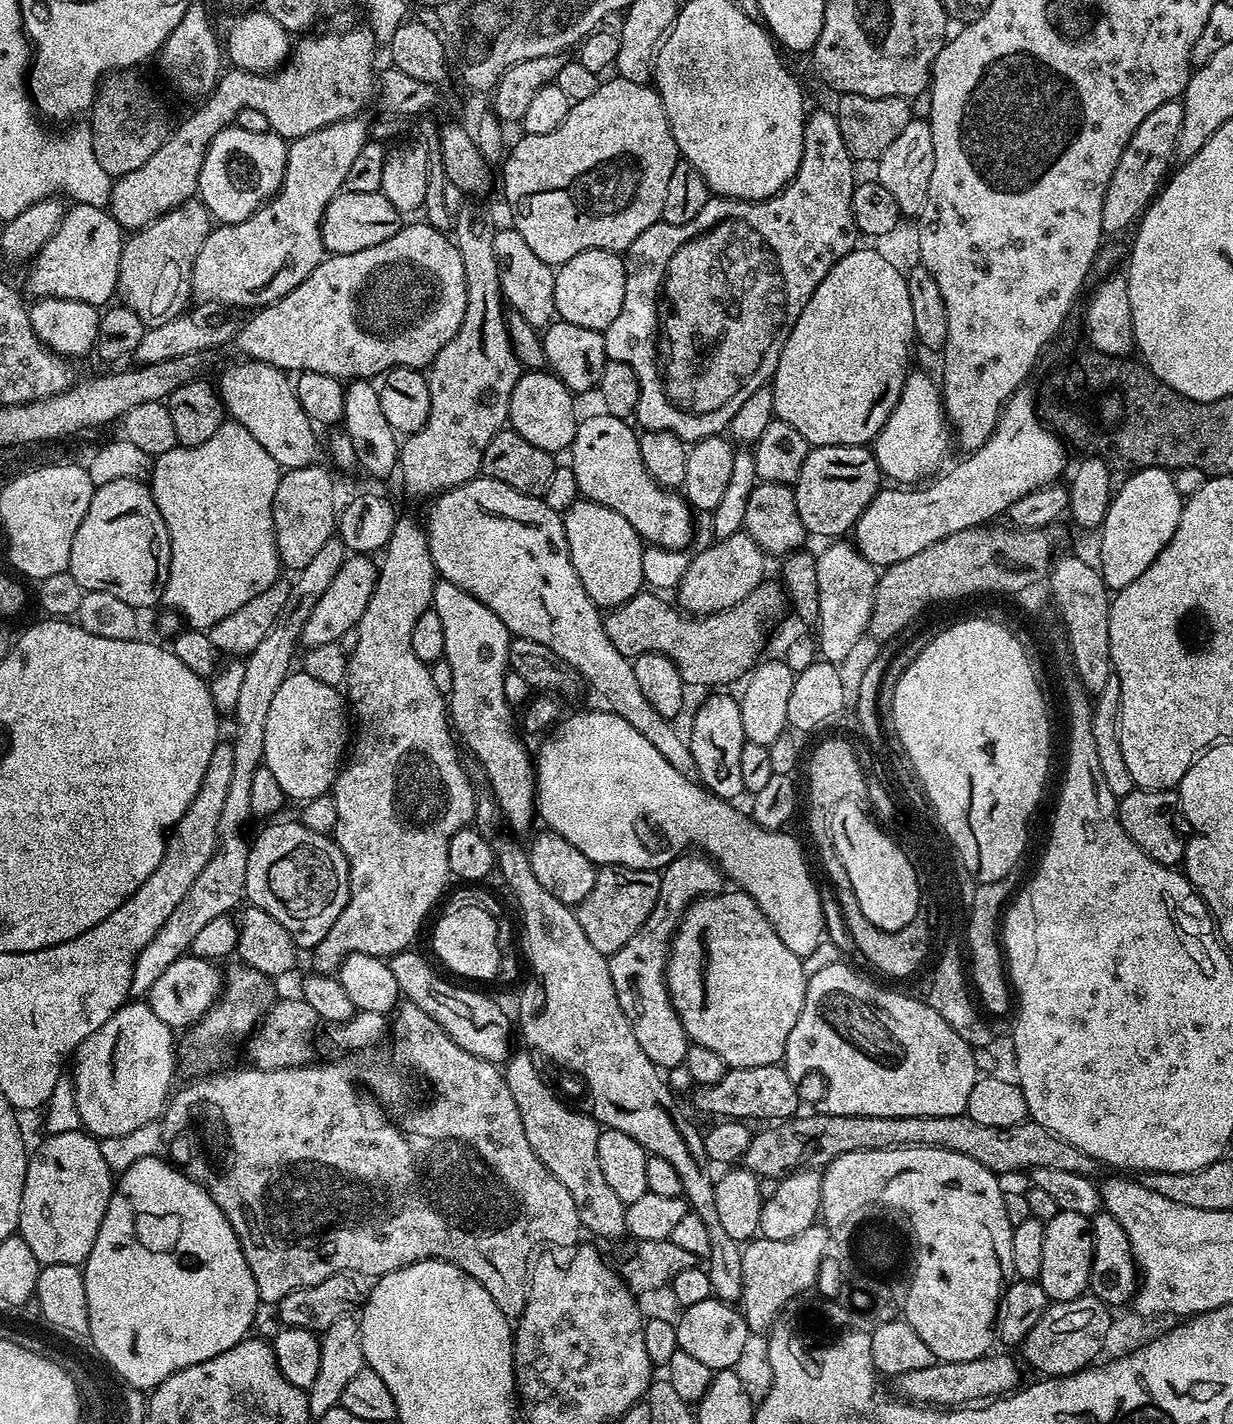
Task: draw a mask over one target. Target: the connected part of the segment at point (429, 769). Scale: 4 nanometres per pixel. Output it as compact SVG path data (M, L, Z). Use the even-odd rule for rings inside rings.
M397 519L394 530L390 534L388 544L382 549L382 556L378 564L376 573L376 585L374 594L370 594L370 602L366 602L366 614L362 614L360 623L354 629L356 636L356 645L353 646L352 652L348 656L348 674L346 677L346 700L350 705L350 712L356 715L356 745L351 745L350 756L352 752L352 761L345 763L340 768L333 781L330 795L334 798L334 807L338 810L338 822L334 839L337 846L342 850L342 854L348 859L348 901L338 914L338 922L330 926L330 934L318 942L316 948L311 949L312 964L317 973L332 974L340 967L340 963L350 954L370 954L387 958L393 956L395 952L405 951L408 944L420 932L420 927L424 924L424 919L428 916L428 911L435 906L440 900L440 895L444 892L444 887L450 881L448 871L448 847L450 838L458 834L458 830L469 827L476 819L476 797L477 789L472 789L472 782L468 778L468 772L459 764L461 749L458 747L457 737L450 727L450 713L446 707L445 697L440 695L438 689L434 686L432 669L429 665L423 664L414 654L414 646L410 646L410 633L414 631L414 622L422 618L424 612L429 611L432 606L432 595L438 583L438 573L434 566L434 558L430 558L430 546L428 545L428 533L425 525L416 520Z

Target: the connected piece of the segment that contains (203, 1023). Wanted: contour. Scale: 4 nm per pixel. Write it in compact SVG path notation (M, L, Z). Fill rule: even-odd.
M247 966L232 968L222 980L222 987L213 1002L206 1010L206 1014L187 1029L188 1036L178 1048L178 1064L181 1069L192 1074L204 1074L212 1068L224 1056L224 1046L231 1040L243 1041L256 1031L259 1023L264 1018L265 1012L272 1007L273 981L262 975L258 970Z

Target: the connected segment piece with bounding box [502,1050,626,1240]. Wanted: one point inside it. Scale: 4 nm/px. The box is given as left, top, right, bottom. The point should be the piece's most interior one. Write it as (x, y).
(566, 1142)

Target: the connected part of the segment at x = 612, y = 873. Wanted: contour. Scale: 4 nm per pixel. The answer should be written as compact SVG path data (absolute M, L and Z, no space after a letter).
M620 864L603 865L596 873L594 890L586 894L581 904L575 905L578 926L586 938L590 938L590 946L594 950L611 954L616 952L650 918L660 897L660 878L655 871L646 868L623 868Z

